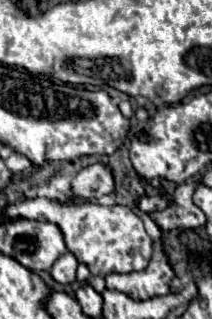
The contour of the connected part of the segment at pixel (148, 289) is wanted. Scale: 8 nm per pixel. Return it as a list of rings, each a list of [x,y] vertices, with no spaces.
[[[154,243],[154,253],[144,271],[138,273],[112,273],[106,275],[106,289],[122,291],[134,301],[146,301],[158,295],[170,293],[170,281],[174,279],[174,267],[168,263],[164,243]]]

